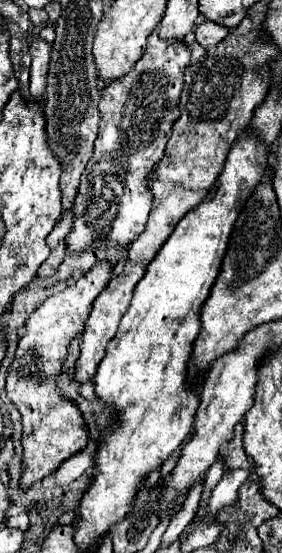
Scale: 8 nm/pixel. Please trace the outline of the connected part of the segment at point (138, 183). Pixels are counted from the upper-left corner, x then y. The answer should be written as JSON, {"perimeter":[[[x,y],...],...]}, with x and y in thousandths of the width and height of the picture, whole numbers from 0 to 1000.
{"perimeter":[[[557,58],[535,61],[528,83],[507,105],[436,137],[379,152],[358,166],[358,235],[337,253],[337,278],[323,286],[323,304],[301,304],[287,318],[287,336],[266,358],[266,394],[259,412],[238,423],[238,459],[280,463],[316,448],[387,445],[387,448],[450,448],[507,420],[528,380],[535,380],[535,347],[521,347],[514,329],[543,300],[578,286],[592,253],[606,250],[606,231],[635,213],[635,170],[649,163],[649,130],[677,94],[642,72],[571,72]]]}

